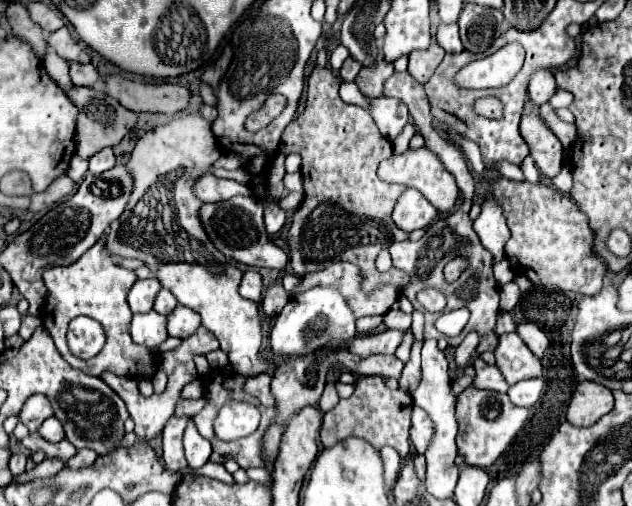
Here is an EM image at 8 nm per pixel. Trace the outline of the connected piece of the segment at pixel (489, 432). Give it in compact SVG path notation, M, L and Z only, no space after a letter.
M468 387L456 399L456 421L458 421L458 455L464 457L466 465L488 469L512 443L516 433L524 427L528 419L528 409L516 407L506 393L484 391Z

